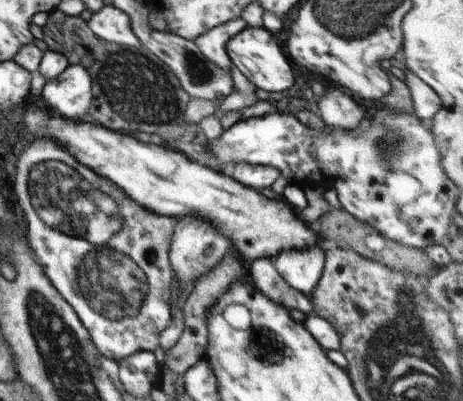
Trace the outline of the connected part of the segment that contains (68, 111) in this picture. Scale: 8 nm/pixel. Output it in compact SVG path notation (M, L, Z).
M79 64L68 65L63 73L48 79L42 91L48 106L58 110L66 118L84 116L92 102L90 76Z

